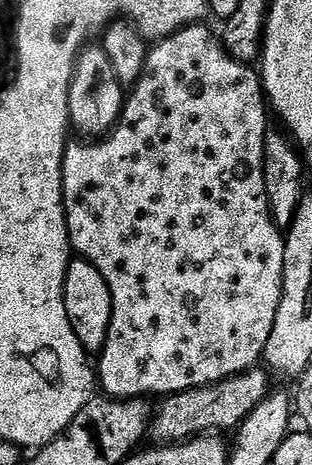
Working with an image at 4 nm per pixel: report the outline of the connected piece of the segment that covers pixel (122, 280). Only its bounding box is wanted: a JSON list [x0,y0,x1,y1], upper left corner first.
[62,22,286,400]

